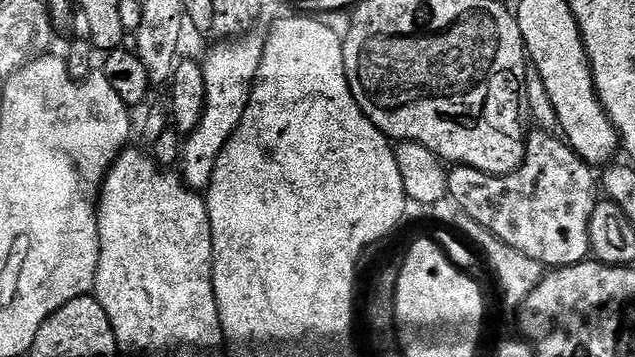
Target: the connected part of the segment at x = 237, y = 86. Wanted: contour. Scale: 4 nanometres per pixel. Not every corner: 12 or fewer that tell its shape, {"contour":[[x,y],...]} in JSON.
{"contour":[[262,37],[227,40],[202,59],[205,106],[186,135],[181,178],[211,185],[245,116]]}

